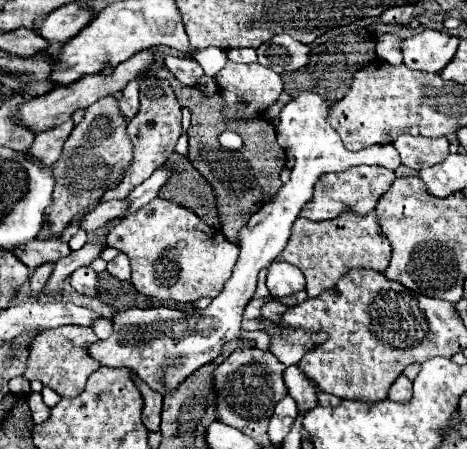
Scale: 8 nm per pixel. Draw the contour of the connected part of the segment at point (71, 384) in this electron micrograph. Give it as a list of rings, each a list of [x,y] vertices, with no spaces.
[[[60,326],[54,330],[44,330],[30,344],[30,356],[26,360],[26,370],[22,376],[28,382],[40,380],[44,386],[56,390],[60,396],[78,396],[88,376],[100,368],[98,362],[88,354],[90,344],[94,344],[96,340],[98,338],[90,326]]]

